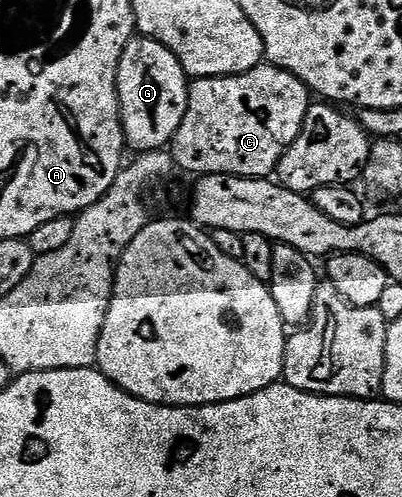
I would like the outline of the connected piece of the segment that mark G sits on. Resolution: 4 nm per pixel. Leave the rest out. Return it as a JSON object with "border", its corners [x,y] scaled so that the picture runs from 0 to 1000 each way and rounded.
{"border":[[[336,72],[323,78],[299,113],[294,207],[303,227],[303,264],[313,276],[313,292],[326,304],[413,302],[448,258],[448,241],[458,241],[470,191],[468,151],[458,145],[448,121],[438,121],[425,101],[408,97],[408,89],[398,89],[383,76]]]}

